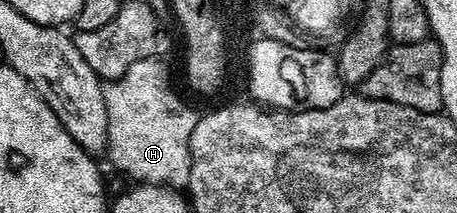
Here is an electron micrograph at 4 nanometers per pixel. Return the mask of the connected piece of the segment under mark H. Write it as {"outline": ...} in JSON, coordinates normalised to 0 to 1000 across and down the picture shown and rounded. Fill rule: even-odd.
{"outline":[[[330,272],[326,282],[309,282],[289,310],[280,310],[280,329],[260,366],[260,376],[239,380],[230,399],[232,437],[232,512],[236,516],[236,737],[276,826],[287,826],[287,850],[309,854],[313,864],[359,864],[365,883],[398,892],[414,869],[416,854],[416,653],[420,648],[420,610],[429,592],[435,531],[422,526],[394,455],[381,437],[381,413],[372,399],[372,376],[363,362],[363,319],[352,300],[352,277]]]}

